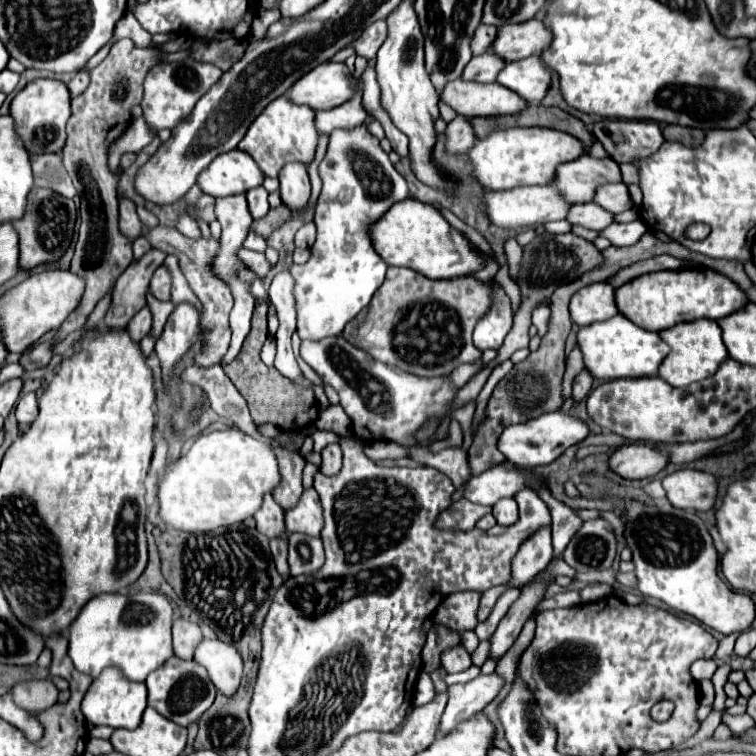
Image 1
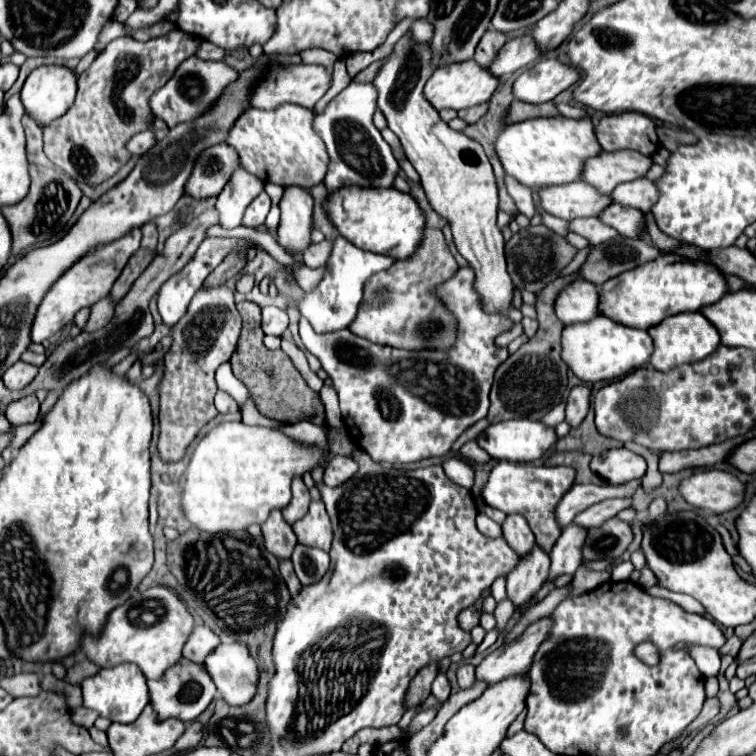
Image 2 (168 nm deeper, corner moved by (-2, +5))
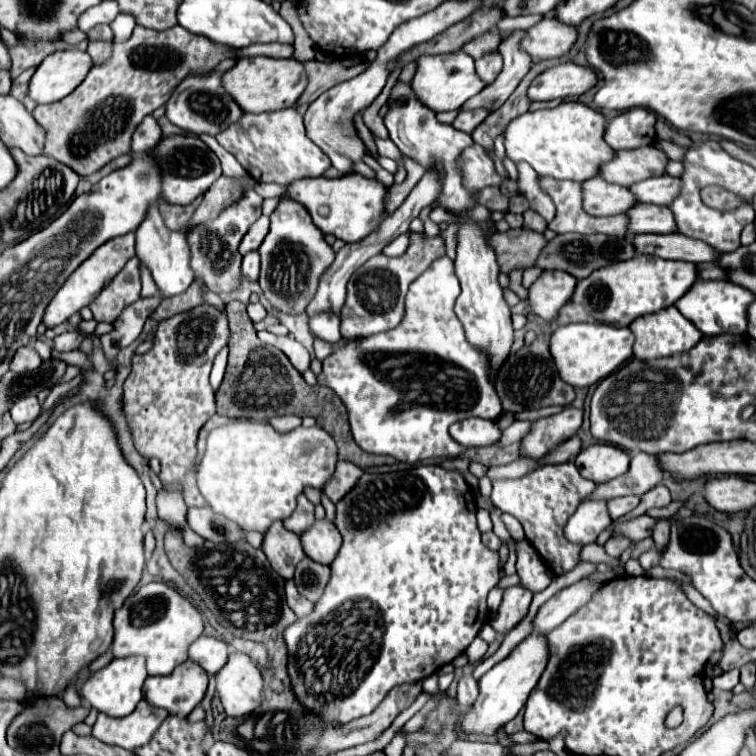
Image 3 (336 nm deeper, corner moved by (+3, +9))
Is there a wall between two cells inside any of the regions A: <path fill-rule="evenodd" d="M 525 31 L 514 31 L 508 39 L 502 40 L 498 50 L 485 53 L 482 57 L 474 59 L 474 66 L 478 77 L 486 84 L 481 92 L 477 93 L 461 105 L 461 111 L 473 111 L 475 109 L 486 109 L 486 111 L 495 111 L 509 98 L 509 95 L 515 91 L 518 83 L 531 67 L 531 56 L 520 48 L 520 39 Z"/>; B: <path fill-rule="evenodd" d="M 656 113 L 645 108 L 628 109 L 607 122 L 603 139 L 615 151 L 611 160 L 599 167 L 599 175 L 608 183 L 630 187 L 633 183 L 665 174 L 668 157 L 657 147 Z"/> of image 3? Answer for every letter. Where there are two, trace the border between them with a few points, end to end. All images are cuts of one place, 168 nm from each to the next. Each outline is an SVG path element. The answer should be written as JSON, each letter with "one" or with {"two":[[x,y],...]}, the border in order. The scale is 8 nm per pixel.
{"A":{"two":[[498,49],[502,59],[502,66],[494,78],[486,84]]},"B":{"two":[[655,145],[647,144],[637,148],[623,148],[615,152]]}}

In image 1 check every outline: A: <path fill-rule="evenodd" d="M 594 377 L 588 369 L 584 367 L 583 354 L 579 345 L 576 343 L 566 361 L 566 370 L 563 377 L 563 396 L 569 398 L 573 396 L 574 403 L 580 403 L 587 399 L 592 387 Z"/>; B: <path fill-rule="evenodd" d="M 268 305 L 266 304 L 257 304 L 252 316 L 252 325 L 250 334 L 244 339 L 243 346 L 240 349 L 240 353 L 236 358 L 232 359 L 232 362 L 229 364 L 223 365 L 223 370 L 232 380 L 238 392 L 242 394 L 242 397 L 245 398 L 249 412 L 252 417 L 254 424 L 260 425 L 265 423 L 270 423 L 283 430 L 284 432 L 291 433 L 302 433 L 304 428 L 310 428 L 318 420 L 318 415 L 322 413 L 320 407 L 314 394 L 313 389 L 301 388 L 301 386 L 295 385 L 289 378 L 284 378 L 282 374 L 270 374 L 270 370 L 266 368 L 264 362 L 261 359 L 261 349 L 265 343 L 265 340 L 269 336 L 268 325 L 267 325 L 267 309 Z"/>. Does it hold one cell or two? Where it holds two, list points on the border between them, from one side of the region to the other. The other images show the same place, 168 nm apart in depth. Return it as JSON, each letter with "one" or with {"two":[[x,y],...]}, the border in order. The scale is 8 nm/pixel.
{"A":{"two":[[585,367],[573,378],[571,395]]},"B":"one"}

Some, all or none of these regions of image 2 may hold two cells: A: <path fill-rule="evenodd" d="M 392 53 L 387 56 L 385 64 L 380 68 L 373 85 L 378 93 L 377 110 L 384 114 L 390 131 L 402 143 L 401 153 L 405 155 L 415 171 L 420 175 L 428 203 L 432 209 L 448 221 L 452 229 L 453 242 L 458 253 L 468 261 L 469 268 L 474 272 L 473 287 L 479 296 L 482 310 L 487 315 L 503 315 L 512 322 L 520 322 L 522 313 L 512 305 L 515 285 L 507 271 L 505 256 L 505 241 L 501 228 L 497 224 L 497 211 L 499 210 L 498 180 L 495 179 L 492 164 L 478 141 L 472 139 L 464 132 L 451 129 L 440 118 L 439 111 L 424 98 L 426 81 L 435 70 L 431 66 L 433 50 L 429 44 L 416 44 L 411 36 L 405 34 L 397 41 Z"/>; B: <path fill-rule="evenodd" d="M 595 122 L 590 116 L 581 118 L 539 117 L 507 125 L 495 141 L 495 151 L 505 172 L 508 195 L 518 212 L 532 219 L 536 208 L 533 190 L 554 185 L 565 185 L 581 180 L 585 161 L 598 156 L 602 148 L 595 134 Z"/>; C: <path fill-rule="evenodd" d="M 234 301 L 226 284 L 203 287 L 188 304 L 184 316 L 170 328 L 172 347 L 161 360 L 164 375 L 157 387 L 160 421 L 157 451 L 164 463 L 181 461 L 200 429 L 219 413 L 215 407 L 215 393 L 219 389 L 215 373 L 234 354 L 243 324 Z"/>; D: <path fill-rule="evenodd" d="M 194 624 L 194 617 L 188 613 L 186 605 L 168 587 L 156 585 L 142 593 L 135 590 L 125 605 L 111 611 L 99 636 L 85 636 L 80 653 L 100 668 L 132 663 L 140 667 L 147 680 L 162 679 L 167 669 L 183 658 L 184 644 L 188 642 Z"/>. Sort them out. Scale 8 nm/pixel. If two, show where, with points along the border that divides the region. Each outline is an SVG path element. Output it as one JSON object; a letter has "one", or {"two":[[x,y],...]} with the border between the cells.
{"A":"one","B":{"two":[[505,174],[513,176],[519,182],[533,189]]},"C":"one","D":"one"}

